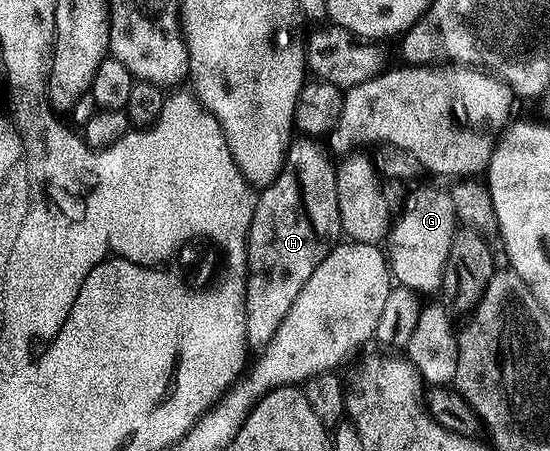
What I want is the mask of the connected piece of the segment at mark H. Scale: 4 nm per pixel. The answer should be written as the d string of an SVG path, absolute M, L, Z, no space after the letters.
M296 139L289 144L280 173L270 185L259 190L254 207L254 219L248 232L248 282L246 283L246 339L249 350L263 351L274 339L274 331L286 319L286 311L298 299L298 291L306 279L314 275L314 267L330 255L330 251L342 237L338 191L336 190L336 165L320 149L315 140Z

